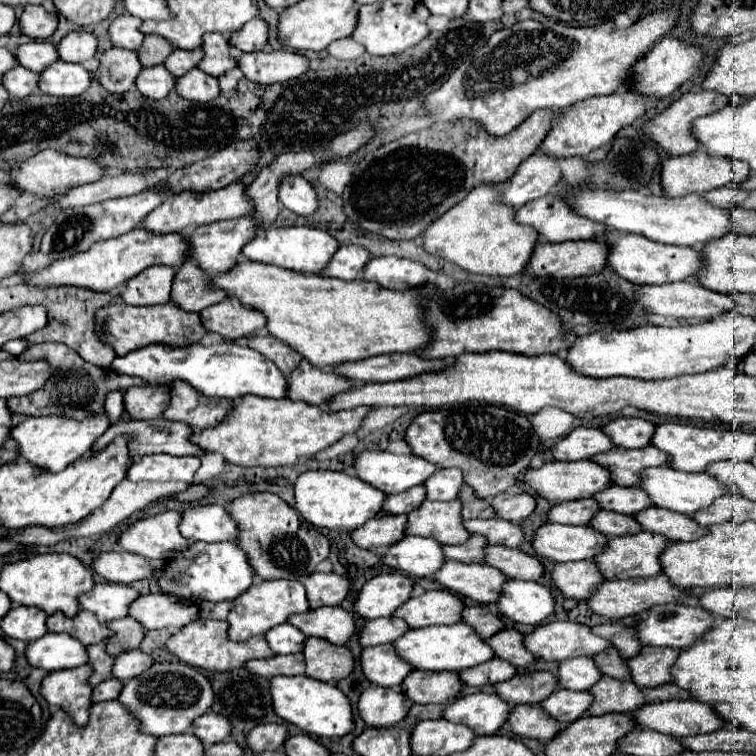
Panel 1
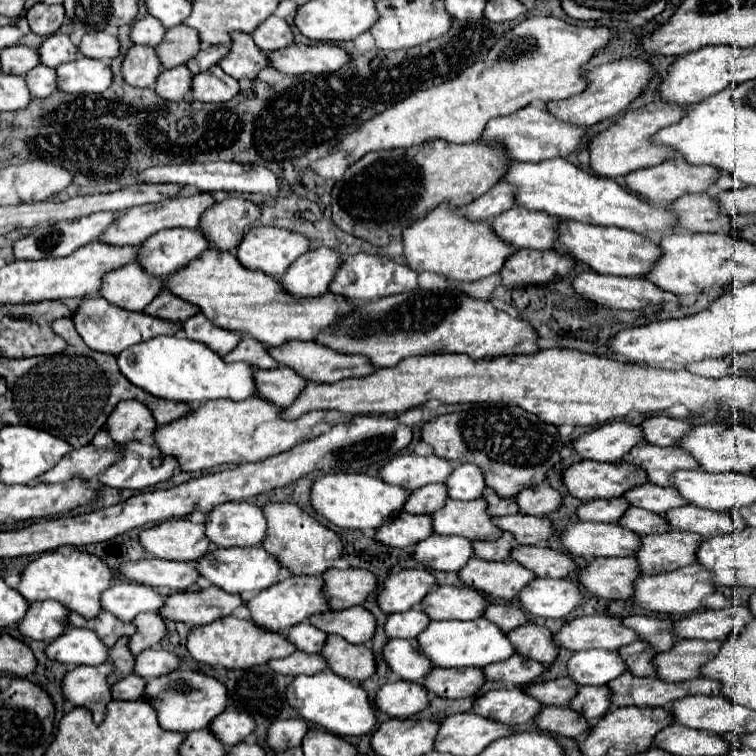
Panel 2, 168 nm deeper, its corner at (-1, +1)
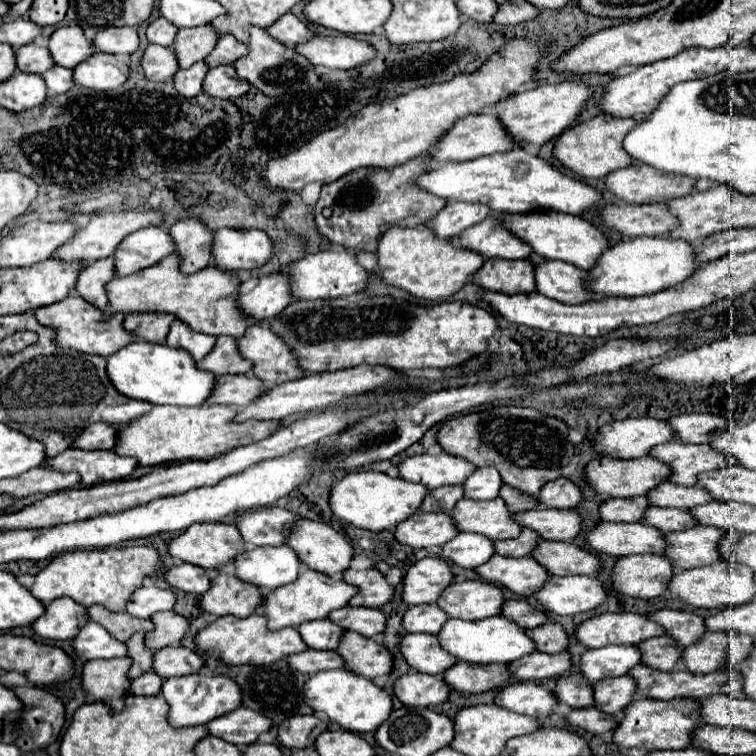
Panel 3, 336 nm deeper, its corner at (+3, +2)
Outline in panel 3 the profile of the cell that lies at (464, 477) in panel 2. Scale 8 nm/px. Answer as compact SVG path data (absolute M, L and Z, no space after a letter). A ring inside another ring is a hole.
M480 467L462 483L462 487L464 487L464 497L496 499L498 489L502 487L500 473L496 471L496 467Z

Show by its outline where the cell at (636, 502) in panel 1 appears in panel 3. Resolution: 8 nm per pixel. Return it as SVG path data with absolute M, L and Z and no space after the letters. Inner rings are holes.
M668 481L660 483L652 491L648 491L646 497L656 507L676 507L676 509L684 509L684 511L688 511L690 507L704 505L704 503L712 501L712 497L696 485L694 487L680 487L680 485L668 483Z

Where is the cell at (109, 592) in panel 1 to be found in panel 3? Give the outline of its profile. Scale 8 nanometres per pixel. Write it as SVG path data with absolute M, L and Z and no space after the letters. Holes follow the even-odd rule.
M140 587L130 595L124 611L128 611L128 615L136 615L140 619L148 619L152 613L172 609L174 601L176 601L176 595L170 589Z

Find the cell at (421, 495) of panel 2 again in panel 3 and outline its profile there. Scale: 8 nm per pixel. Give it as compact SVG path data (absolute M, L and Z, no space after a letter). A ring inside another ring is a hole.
M448 485L448 487L438 487L432 489L426 497L424 503L420 505L422 511L436 511L436 513L450 513L452 507L456 505L458 499L462 499L462 487L460 485Z

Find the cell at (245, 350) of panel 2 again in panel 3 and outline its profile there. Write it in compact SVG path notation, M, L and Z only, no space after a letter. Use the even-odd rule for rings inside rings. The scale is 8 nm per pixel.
M220 335L216 341L216 347L202 359L198 361L198 367L212 371L214 375L226 375L226 373L250 373L252 363L236 351L236 339Z

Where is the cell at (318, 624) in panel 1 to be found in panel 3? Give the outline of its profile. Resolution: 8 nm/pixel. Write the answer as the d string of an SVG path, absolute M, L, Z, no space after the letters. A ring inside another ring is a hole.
M342 607L332 611L328 619L346 631L354 631L366 637L380 635L386 623L386 617L380 609L368 609L368 607Z

